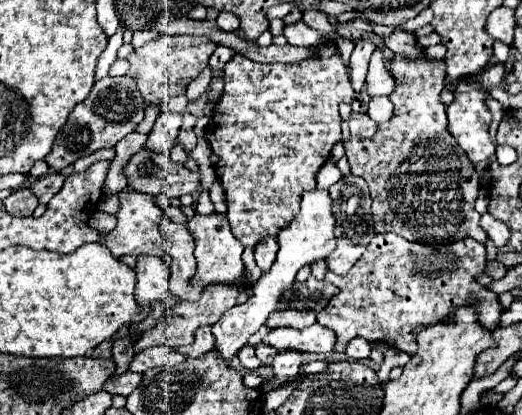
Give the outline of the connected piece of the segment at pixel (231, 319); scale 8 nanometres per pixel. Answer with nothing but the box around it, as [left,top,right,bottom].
[212,191,336,361]

